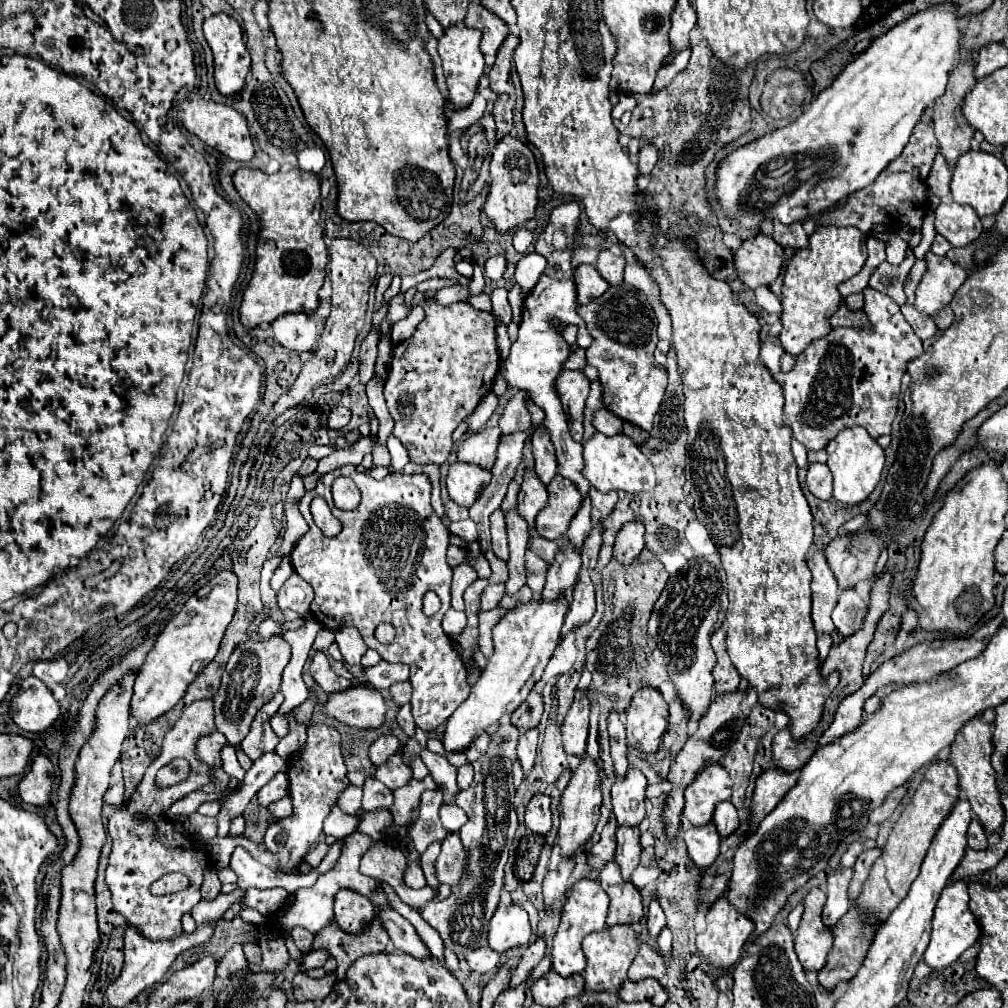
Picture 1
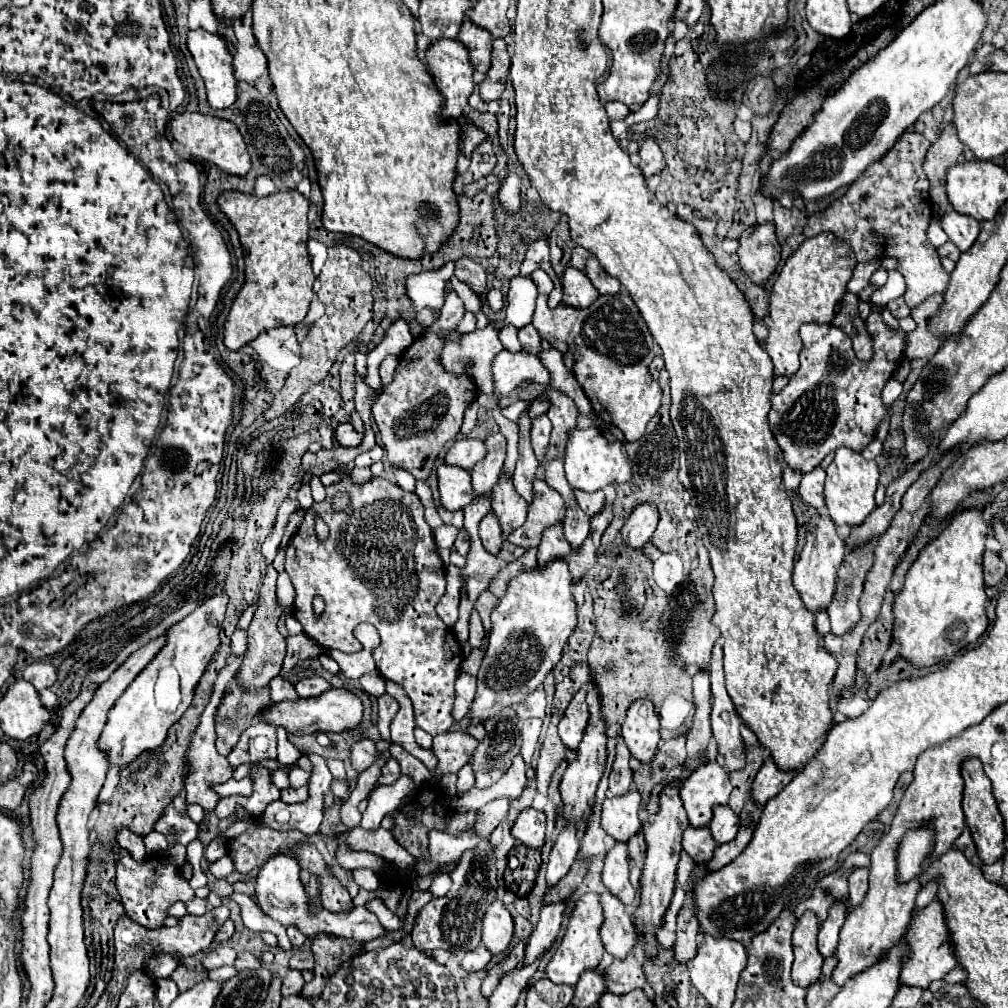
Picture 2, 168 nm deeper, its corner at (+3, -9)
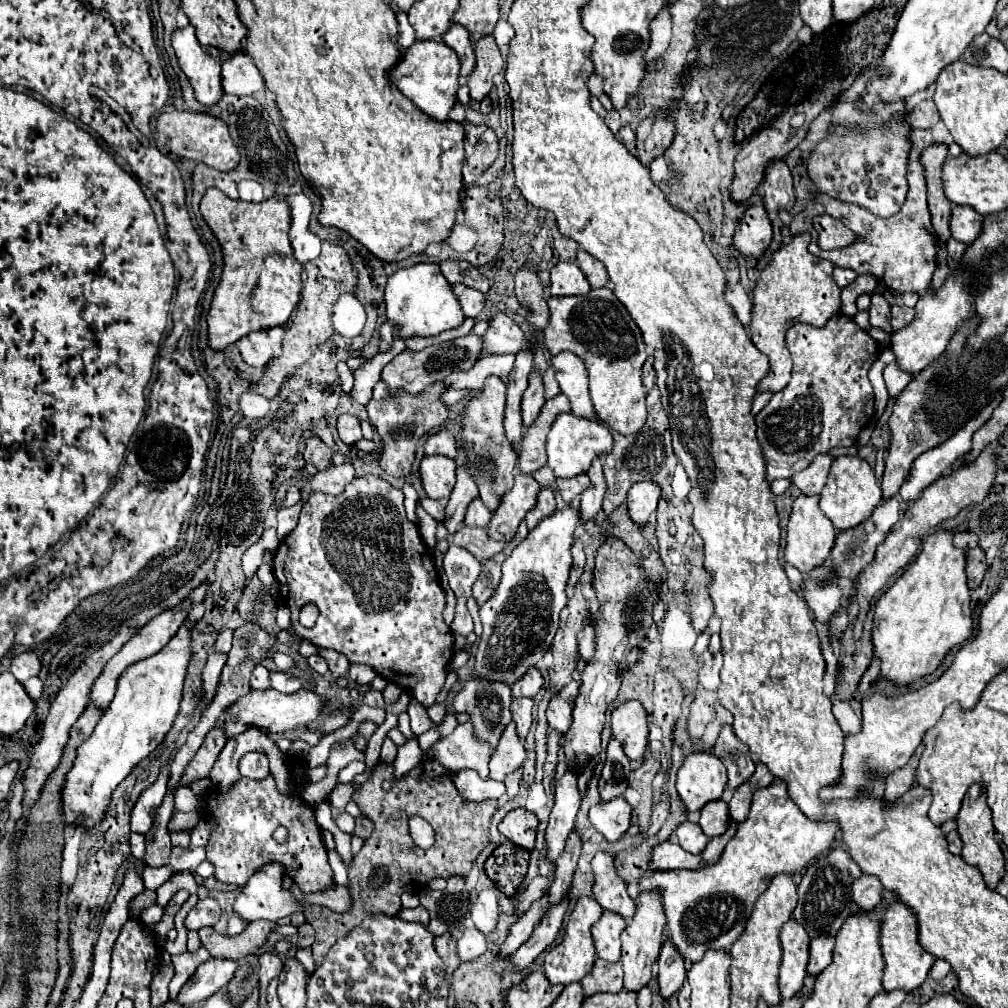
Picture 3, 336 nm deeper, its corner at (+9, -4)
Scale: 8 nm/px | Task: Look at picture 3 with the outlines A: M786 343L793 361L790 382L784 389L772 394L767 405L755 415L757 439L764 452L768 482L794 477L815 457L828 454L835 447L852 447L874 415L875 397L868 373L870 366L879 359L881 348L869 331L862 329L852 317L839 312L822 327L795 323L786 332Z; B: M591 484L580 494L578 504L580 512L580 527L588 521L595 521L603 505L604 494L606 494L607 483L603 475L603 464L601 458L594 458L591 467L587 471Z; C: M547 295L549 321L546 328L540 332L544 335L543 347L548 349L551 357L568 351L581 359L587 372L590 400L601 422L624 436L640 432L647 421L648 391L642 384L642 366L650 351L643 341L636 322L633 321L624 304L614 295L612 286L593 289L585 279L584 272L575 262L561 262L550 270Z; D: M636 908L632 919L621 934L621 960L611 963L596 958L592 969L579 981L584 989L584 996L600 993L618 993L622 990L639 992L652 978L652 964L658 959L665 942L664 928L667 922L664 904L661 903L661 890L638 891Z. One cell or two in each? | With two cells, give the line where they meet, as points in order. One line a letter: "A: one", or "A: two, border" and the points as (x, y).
A: one
B: one
C: two, border (591, 289), (585, 294), (548, 296)
D: two, border (621, 960), (622, 975), (624, 989)

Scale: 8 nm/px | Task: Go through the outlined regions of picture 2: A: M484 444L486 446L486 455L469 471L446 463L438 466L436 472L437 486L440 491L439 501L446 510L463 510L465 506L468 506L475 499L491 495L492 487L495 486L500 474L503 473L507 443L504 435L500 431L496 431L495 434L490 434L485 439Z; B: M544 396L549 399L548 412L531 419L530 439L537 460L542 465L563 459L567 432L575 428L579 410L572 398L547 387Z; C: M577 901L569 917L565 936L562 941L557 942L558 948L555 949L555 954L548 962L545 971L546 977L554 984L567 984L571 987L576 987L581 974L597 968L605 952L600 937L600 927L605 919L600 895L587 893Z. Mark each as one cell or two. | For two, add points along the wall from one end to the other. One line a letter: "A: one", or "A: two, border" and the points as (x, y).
A: two, border (469, 471), (471, 488), (475, 498)
B: two, border (547, 413), (551, 424), (550, 439), (541, 463)
C: one

